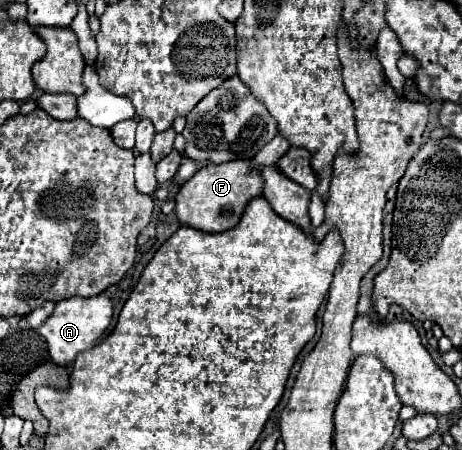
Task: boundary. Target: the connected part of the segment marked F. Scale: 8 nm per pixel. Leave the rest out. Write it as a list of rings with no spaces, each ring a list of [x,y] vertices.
[[[237,159],[221,165],[207,165],[199,169],[179,189],[179,193],[175,195],[175,213],[181,225],[189,225],[205,233],[221,233],[233,229],[239,223],[245,205],[261,195],[263,195],[261,173],[249,171],[249,161]]]

